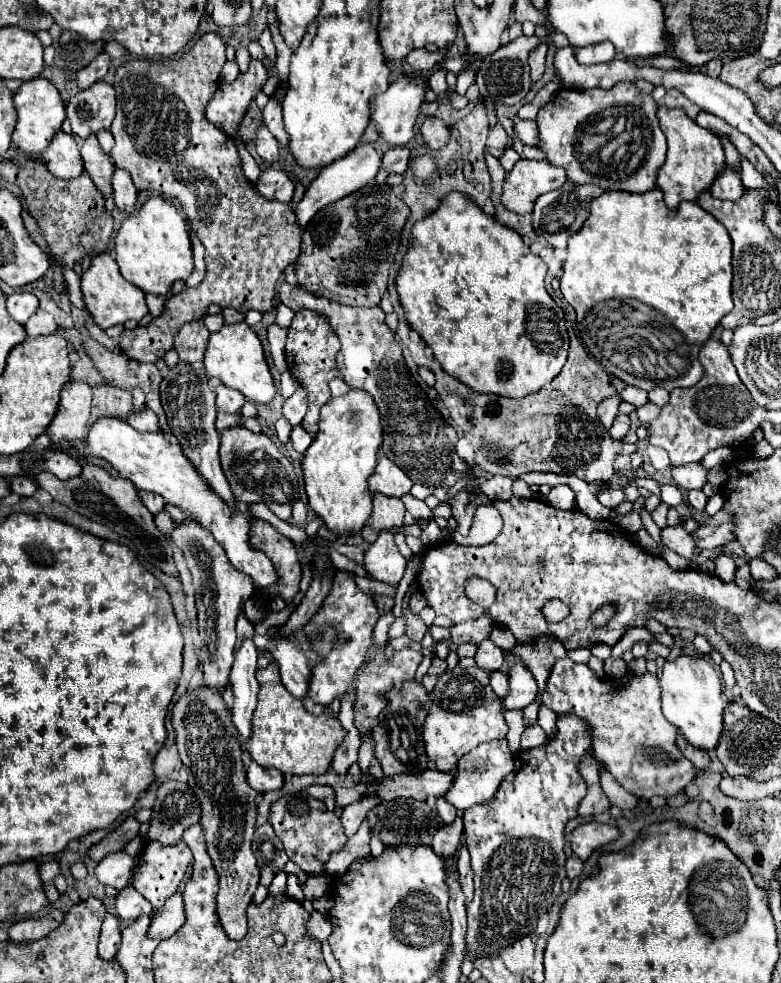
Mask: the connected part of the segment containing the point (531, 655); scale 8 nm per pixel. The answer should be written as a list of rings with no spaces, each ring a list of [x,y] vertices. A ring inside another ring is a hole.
[[[541,637],[537,641],[537,645],[523,645],[523,643],[517,645],[511,651],[511,655],[515,659],[521,659],[531,669],[531,673],[539,685],[539,691],[543,691],[555,659],[567,657],[567,649],[553,637]]]

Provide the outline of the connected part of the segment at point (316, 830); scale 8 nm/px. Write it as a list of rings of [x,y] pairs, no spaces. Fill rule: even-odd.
[[[305,791],[283,795],[281,799],[277,799],[277,803],[273,803],[271,807],[269,823],[273,825],[277,837],[283,841],[285,851],[293,853],[289,859],[295,861],[307,875],[323,875],[329,855],[343,849],[347,843],[341,819],[333,811],[329,811],[325,803],[313,799]],[[321,811],[323,811],[323,821],[321,821]]]

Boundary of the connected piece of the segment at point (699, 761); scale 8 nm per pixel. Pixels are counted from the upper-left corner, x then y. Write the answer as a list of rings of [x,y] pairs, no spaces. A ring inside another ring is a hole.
[[[679,733],[677,735],[677,747],[679,747],[679,751],[697,767],[697,769],[705,769],[707,765],[709,765],[709,755],[705,753],[705,751],[701,751],[701,749],[697,749],[697,747],[693,747],[691,743],[687,743],[687,739]]]

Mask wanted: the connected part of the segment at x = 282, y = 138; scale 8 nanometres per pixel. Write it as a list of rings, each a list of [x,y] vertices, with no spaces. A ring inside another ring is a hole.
[[[279,87],[275,89],[275,93],[271,95],[269,103],[267,103],[265,109],[263,109],[263,121],[265,121],[267,129],[273,133],[273,137],[275,137],[283,147],[287,147],[287,135],[285,135],[285,127],[283,127],[283,123],[281,123],[281,101],[277,101],[277,97],[275,97],[277,91],[279,91]]]

